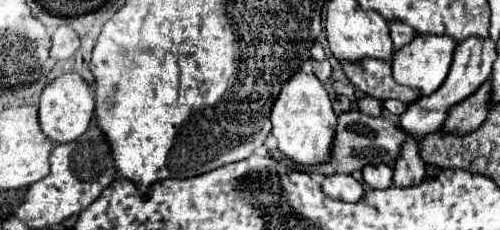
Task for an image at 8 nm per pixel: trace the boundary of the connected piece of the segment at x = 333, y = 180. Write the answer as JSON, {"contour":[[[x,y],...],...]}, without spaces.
{"contour":[[[329,175],[323,177],[321,181],[323,193],[329,195],[331,199],[339,199],[339,201],[347,201],[347,203],[355,203],[363,197],[363,185],[359,181],[355,181],[351,175]]]}

